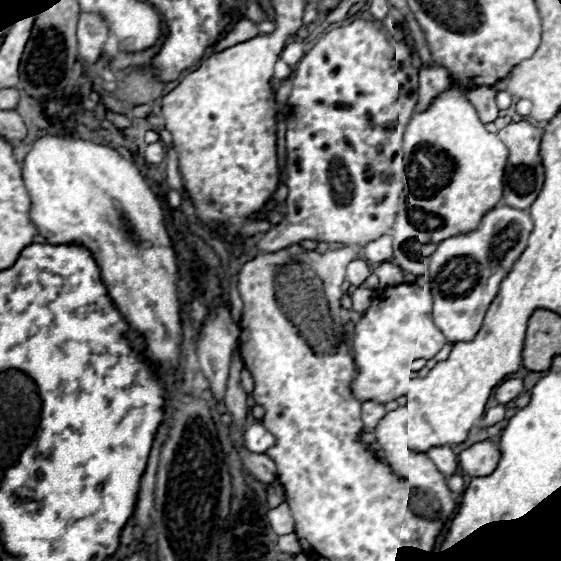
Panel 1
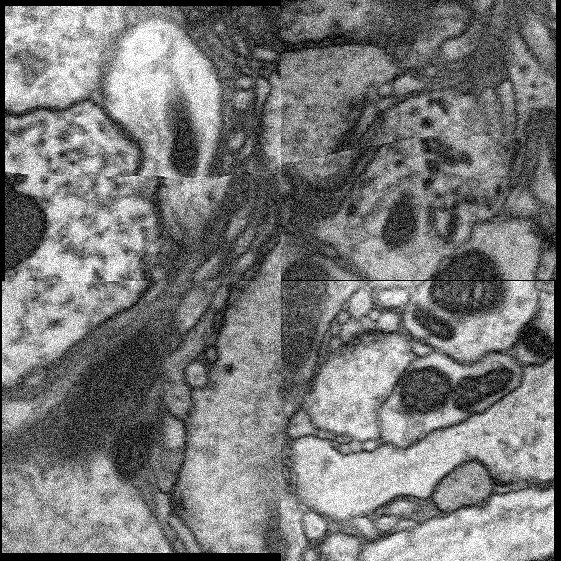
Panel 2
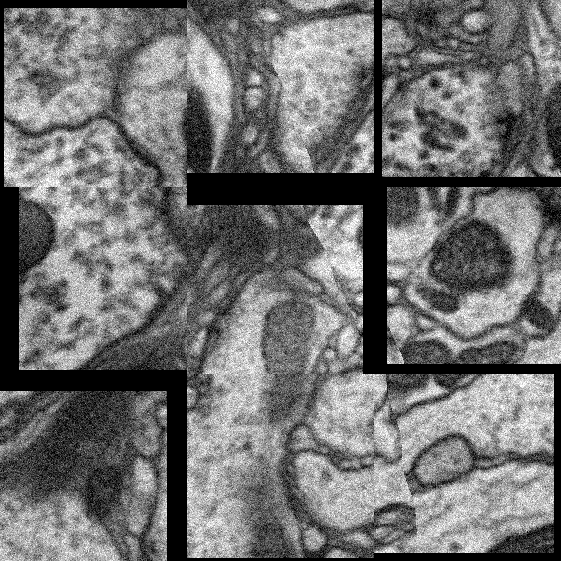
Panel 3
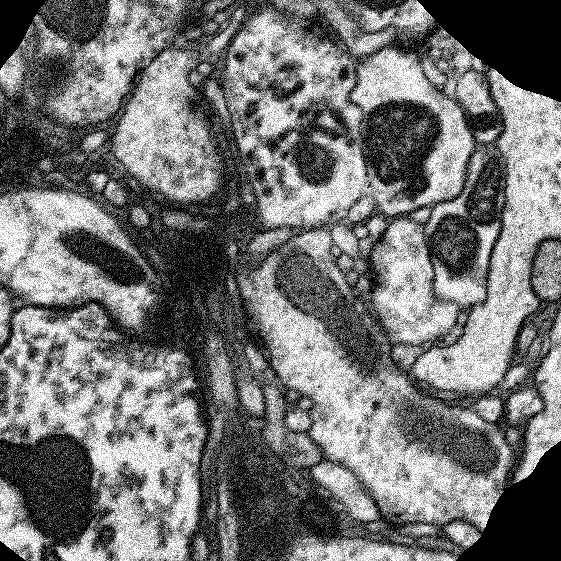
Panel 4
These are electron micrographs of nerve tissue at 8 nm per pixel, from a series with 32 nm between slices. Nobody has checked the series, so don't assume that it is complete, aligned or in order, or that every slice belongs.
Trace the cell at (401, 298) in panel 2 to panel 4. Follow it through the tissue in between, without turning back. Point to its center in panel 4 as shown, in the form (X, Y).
(360, 211)

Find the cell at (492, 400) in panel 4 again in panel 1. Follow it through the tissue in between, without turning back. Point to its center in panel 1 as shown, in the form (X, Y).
(444, 457)

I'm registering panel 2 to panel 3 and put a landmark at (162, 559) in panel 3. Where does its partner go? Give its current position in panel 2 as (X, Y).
(191, 516)

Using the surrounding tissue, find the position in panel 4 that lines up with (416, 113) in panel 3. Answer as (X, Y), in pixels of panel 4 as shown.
(252, 90)

